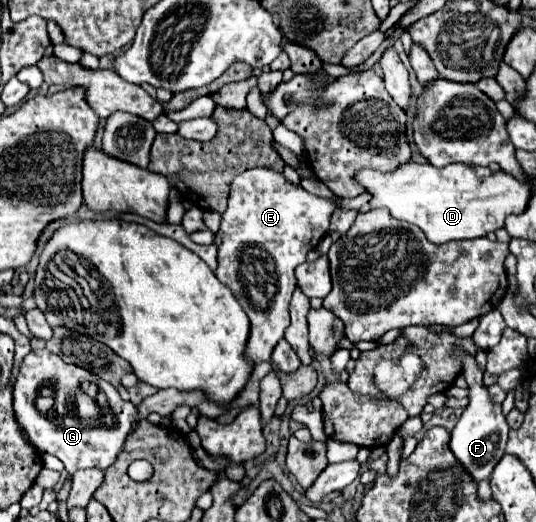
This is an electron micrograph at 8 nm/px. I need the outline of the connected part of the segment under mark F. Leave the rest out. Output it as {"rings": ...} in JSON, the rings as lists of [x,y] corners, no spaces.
{"rings":[[[453,346],[453,354],[463,364],[461,374],[465,376],[465,380],[469,384],[469,406],[465,408],[465,412],[461,414],[461,418],[457,420],[457,424],[455,424],[453,432],[451,432],[449,448],[455,454],[455,458],[461,462],[461,466],[469,472],[473,482],[479,484],[481,480],[489,480],[495,464],[505,454],[509,426],[507,426],[507,420],[505,420],[505,416],[501,412],[501,406],[495,406],[489,400],[489,392],[487,392],[487,388],[483,384],[483,370],[477,366],[475,358],[461,346]]]}

